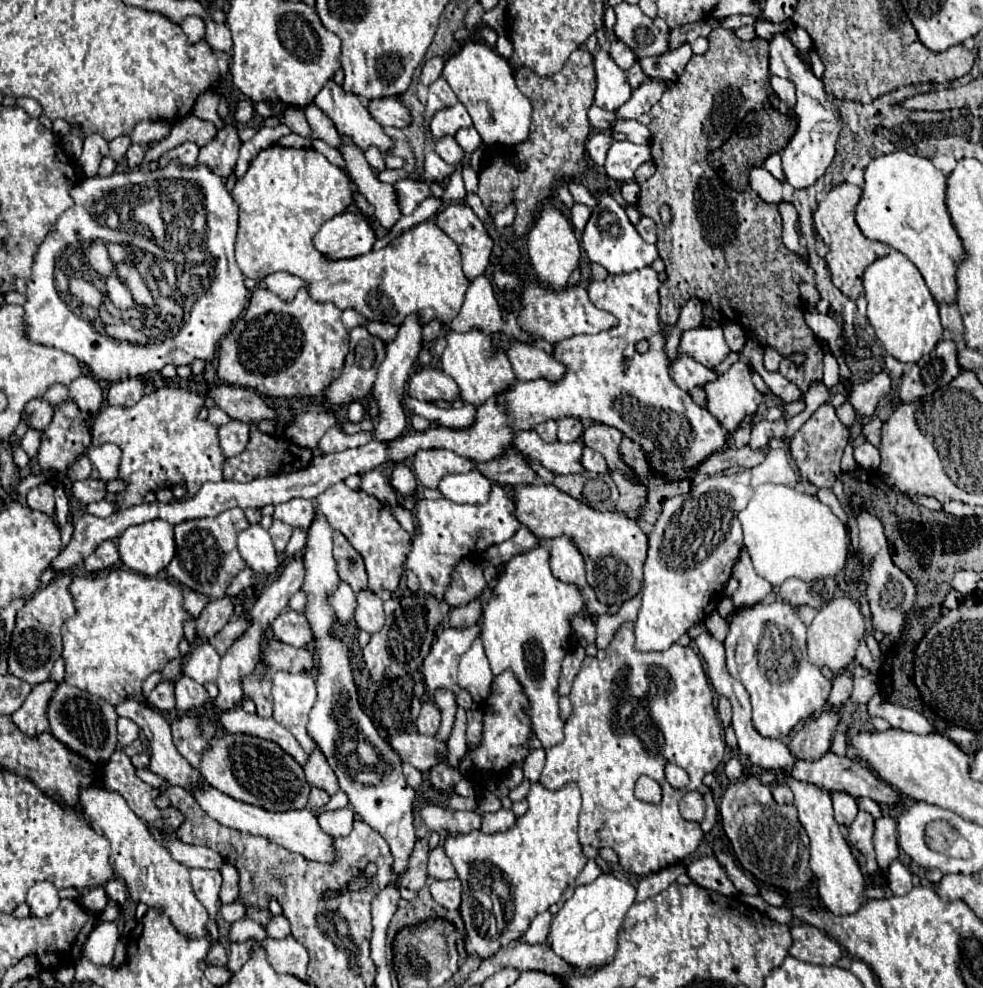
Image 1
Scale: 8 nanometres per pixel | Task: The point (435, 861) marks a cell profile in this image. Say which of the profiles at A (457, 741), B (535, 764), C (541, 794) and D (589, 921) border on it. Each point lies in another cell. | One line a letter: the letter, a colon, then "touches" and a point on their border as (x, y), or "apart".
A: apart
B: apart
C: touches (449, 860)
D: apart

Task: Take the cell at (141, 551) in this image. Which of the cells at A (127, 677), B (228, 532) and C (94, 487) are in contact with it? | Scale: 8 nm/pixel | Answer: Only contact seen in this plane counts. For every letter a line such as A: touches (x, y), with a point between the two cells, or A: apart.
A: touches (138, 572)
B: touches (174, 549)
C: apart

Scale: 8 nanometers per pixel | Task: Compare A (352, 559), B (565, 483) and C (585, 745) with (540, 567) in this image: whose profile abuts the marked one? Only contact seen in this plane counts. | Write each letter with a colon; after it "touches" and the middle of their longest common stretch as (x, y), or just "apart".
A: apart
B: apart
C: touches (562, 740)

